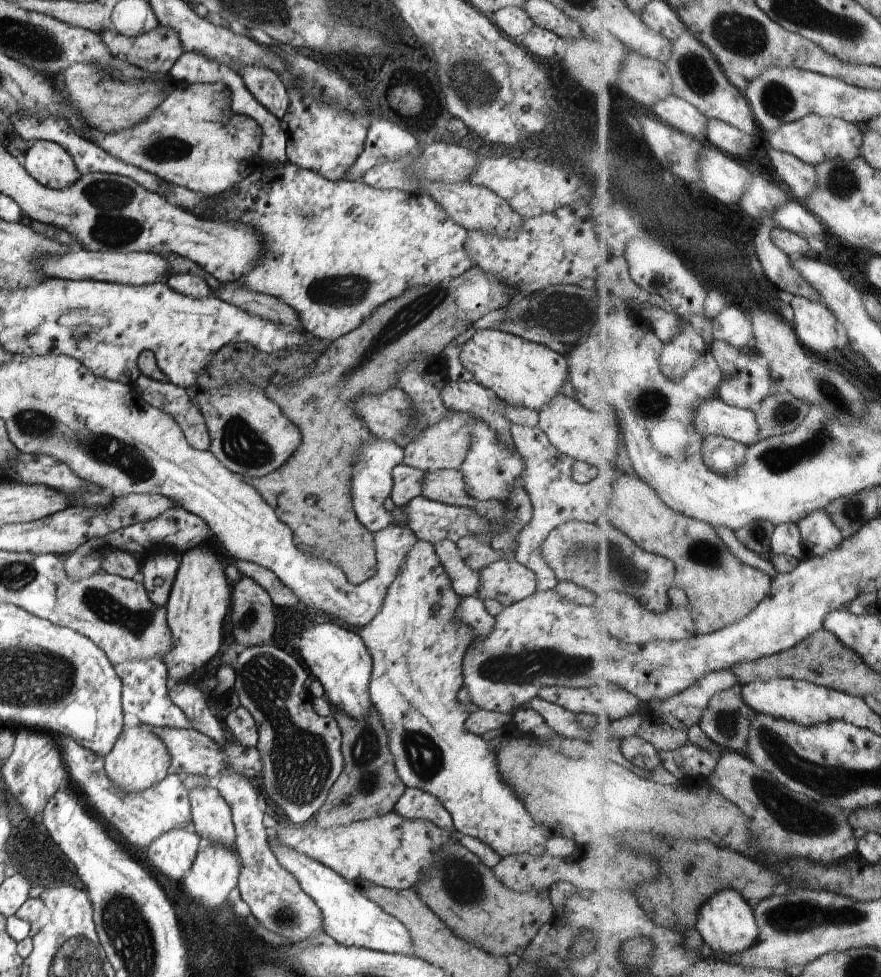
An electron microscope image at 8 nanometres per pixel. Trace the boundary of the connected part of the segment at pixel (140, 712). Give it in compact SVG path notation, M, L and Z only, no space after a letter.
M158 658L127 660L114 666L116 674L121 678L121 699L123 712L134 714L142 725L152 727L172 727L190 729L190 719L172 702L168 694L167 666Z

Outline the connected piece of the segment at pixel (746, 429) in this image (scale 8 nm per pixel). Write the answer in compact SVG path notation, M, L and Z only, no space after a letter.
M721 396L710 399L699 408L695 423L700 439L722 435L750 447L760 441L759 434L762 432L756 409L731 405Z

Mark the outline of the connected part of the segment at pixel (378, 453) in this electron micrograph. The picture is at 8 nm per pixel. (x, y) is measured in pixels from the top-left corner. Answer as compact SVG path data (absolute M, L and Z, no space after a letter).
M375 436L374 441L369 441L368 444L361 447L357 463L353 467L351 480L353 509L360 524L365 526L372 534L376 534L390 525L407 527L404 523L397 521L397 518L384 507L384 500L391 496L391 490L393 489L392 471L395 466L402 464L403 450L404 448L394 441L387 441Z

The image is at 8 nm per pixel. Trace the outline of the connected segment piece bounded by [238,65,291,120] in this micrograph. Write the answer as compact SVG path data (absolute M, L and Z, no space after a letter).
M260 65L238 67L238 74L252 96L281 120L291 102L289 92L278 74Z

